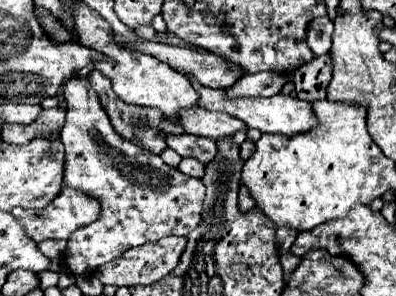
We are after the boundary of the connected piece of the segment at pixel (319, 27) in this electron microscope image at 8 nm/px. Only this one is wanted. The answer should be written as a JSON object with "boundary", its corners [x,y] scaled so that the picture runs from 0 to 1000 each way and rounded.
{"boundary":[[[831,54],[790,61],[775,88],[775,149],[795,189],[821,186],[838,149],[841,74]]]}

